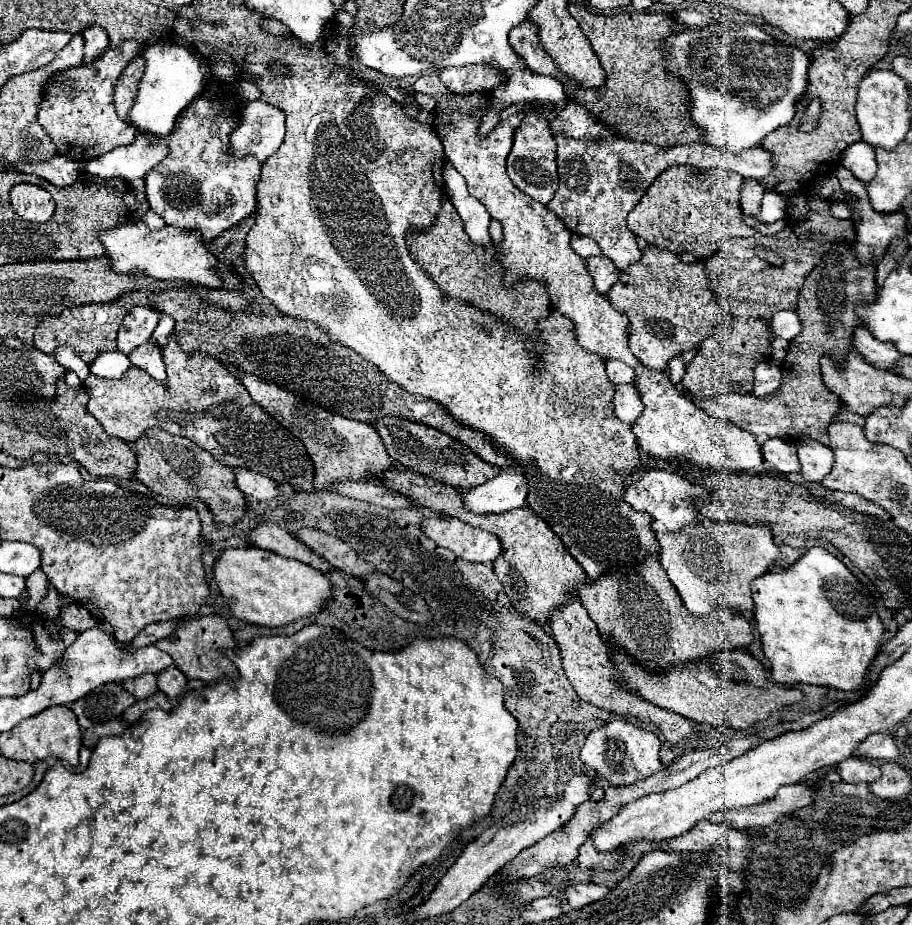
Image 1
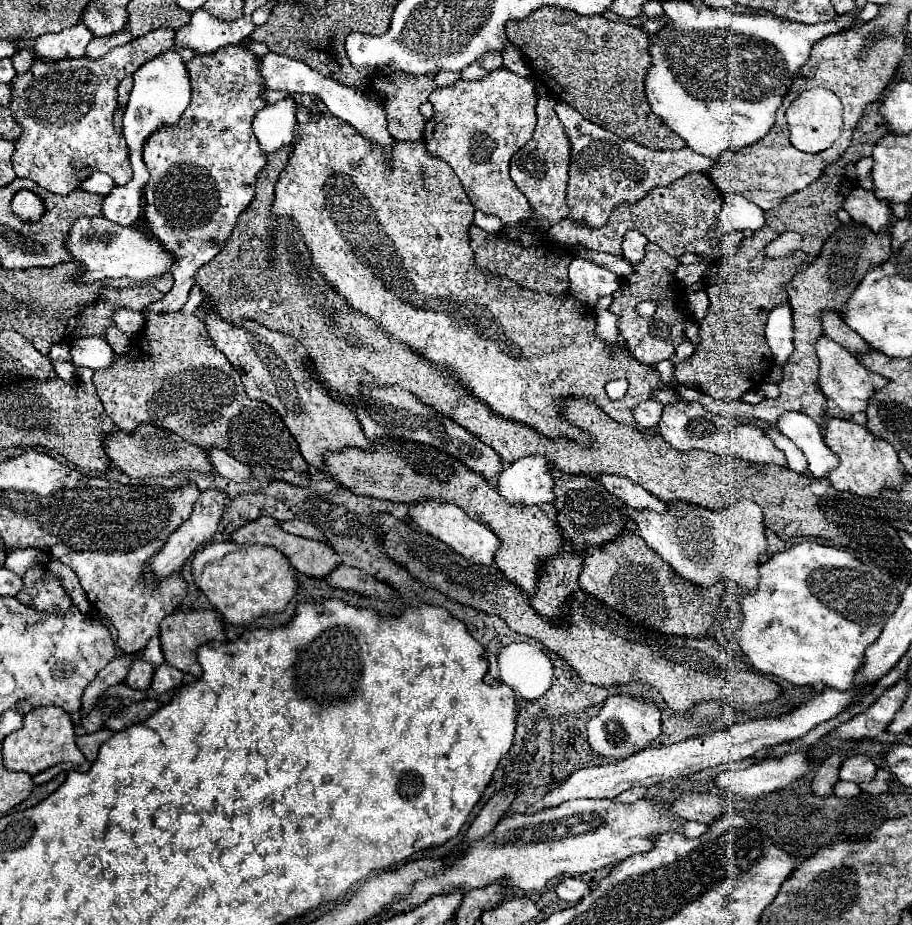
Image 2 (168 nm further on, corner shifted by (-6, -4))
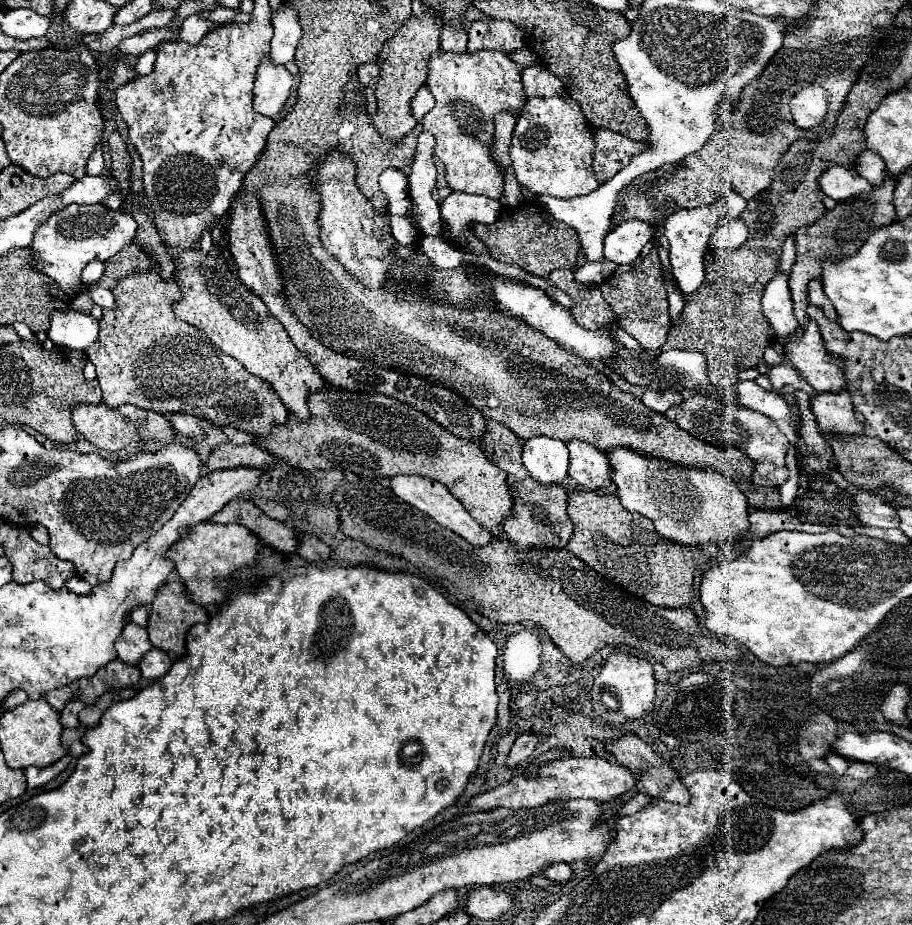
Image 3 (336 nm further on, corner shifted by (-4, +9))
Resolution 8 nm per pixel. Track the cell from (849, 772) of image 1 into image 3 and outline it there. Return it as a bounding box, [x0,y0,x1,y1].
[826,753,852,775]

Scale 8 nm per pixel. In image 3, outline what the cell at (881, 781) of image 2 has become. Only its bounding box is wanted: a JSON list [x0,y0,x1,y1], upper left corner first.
[848,761,878,779]

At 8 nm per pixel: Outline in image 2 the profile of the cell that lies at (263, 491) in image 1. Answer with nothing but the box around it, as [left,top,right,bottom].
[206,448,250,482]

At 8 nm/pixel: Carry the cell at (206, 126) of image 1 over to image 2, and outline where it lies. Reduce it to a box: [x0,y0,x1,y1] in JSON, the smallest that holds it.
[142,44,266,312]

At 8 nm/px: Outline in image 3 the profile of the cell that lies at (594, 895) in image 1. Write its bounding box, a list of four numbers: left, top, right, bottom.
[544,863,572,883]

